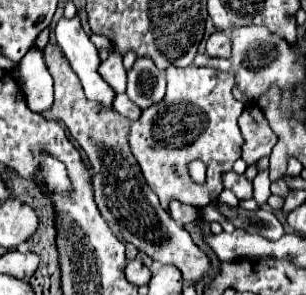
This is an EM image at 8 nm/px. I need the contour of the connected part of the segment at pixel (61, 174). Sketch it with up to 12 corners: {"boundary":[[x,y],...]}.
{"boundary":[[41,156],[41,192],[71,190],[65,166]]}

